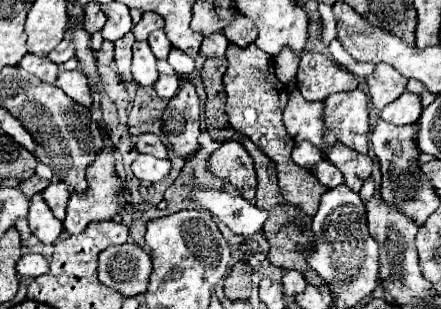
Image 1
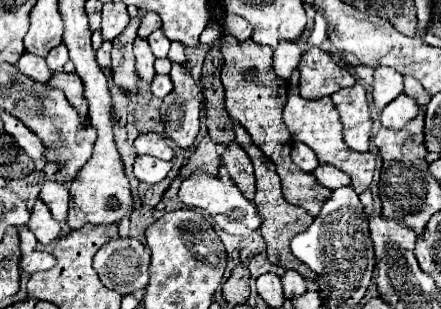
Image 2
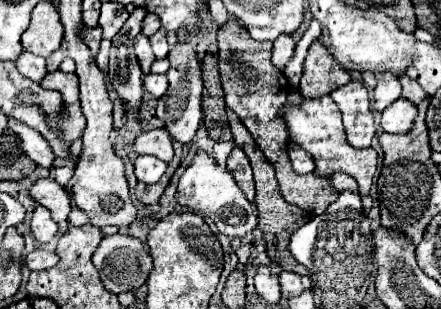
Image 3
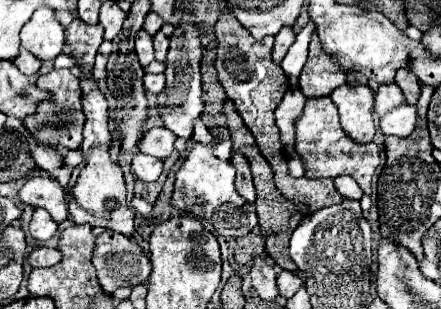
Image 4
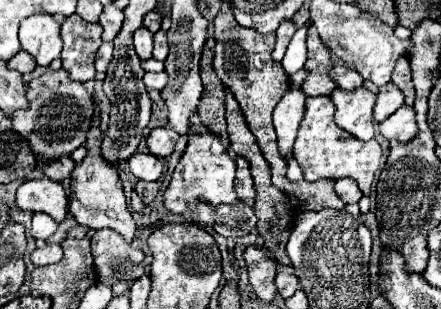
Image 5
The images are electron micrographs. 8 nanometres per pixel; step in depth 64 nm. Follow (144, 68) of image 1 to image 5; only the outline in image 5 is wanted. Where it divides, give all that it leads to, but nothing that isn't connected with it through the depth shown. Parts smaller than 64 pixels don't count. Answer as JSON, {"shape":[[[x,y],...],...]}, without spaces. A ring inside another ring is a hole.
{"shape":[[[140,26],[134,32],[134,48],[136,48],[136,54],[140,56],[140,60],[152,58],[152,32],[148,32],[144,26]]]}

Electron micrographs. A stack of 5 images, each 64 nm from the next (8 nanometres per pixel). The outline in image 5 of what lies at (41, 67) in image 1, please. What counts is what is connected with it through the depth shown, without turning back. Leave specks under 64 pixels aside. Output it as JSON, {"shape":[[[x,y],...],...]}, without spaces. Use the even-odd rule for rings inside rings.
{"shape":[[[20,50],[14,58],[8,60],[8,68],[18,70],[18,72],[22,72],[22,74],[28,74],[28,72],[32,72],[32,70],[36,68],[36,60],[34,60],[28,52]]]}

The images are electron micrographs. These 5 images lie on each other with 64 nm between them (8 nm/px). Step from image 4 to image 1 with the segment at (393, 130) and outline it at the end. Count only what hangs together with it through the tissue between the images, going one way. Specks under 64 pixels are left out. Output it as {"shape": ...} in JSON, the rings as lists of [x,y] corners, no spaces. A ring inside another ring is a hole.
{"shape":[[[404,92],[398,100],[394,100],[392,104],[388,104],[382,112],[380,118],[396,124],[396,126],[404,126],[404,124],[414,124],[422,114],[422,104],[420,104],[420,96],[412,94],[412,92]]]}

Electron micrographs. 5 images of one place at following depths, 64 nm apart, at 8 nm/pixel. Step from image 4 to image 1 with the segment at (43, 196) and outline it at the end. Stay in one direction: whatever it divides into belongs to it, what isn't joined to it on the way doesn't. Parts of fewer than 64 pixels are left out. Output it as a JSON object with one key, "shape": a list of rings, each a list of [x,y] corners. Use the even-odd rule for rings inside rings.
{"shape":[[[52,182],[44,192],[42,192],[44,200],[48,202],[50,210],[54,212],[54,216],[58,220],[64,220],[64,214],[66,214],[66,202],[70,198],[70,192],[68,192],[68,186],[64,182]]]}

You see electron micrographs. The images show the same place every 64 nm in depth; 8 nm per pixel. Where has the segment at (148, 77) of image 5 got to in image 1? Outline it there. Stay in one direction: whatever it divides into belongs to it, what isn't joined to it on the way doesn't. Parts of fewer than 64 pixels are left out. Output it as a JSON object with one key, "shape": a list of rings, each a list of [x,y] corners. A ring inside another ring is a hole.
{"shape":[[[172,74],[172,76],[160,76],[160,80],[154,84],[154,90],[162,98],[172,98],[178,92],[178,86],[180,86],[180,78]]]}

